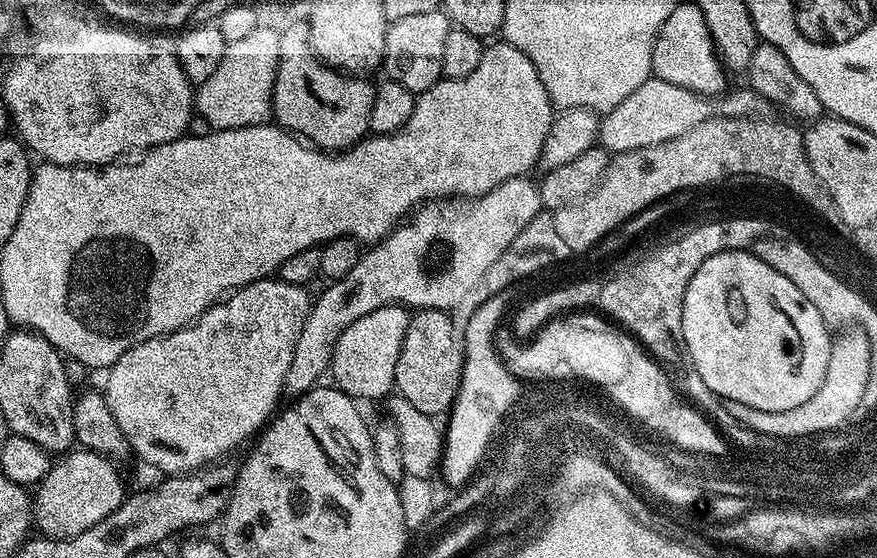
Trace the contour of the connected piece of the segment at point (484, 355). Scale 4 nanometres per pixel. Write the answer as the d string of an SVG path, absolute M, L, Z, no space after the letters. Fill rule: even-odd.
M499 296L486 298L470 322L466 322L464 337L464 369L462 382L456 395L450 415L447 417L446 439L444 440L444 455L442 457L442 476L453 490L462 484L461 476L465 471L471 471L473 465L484 453L484 440L492 433L492 424L496 424L496 416L513 411L520 398L521 381L510 374L508 367L502 362L498 350L494 348L492 332L497 329L496 317L505 319L506 307Z

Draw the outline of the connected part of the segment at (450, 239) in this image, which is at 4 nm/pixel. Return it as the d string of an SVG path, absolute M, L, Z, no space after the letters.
M515 176L502 182L494 190L481 196L471 198L445 198L425 202L415 209L403 222L396 225L383 240L371 245L361 255L358 266L346 274L346 278L331 281L328 289L320 297L311 301L308 317L302 326L302 334L298 334L298 342L294 346L294 358L290 358L290 370L286 370L284 386L287 395L299 398L311 388L317 387L320 380L331 369L334 346L338 338L358 318L370 314L387 304L407 306L412 310L422 308L443 308L451 310L458 306L458 301L466 298L466 293L494 262L502 258L502 250L518 238L522 229L531 225L541 215L540 189L531 179Z

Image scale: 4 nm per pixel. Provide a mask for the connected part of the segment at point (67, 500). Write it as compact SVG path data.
M72 450L61 455L35 485L32 496L32 519L40 527L39 535L49 540L65 540L90 530L124 501L124 480L115 463L100 452Z

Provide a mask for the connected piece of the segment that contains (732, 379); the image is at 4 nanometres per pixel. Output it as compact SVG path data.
M729 247L725 251L716 251L712 257L706 258L690 277L682 302L682 334L685 338L685 350L694 362L694 370L698 370L702 382L710 386L712 393L724 402L734 401L745 406L752 406L758 414L764 414L764 412L775 414L778 411L792 410L804 402L809 402L822 386L826 376L833 339L824 324L822 314L818 314L814 302L810 302L806 294L802 294L802 290L798 290L798 286L790 282L790 278L782 278L782 274L778 274L778 270L774 270L767 259L756 256L751 250L741 250L735 247Z

